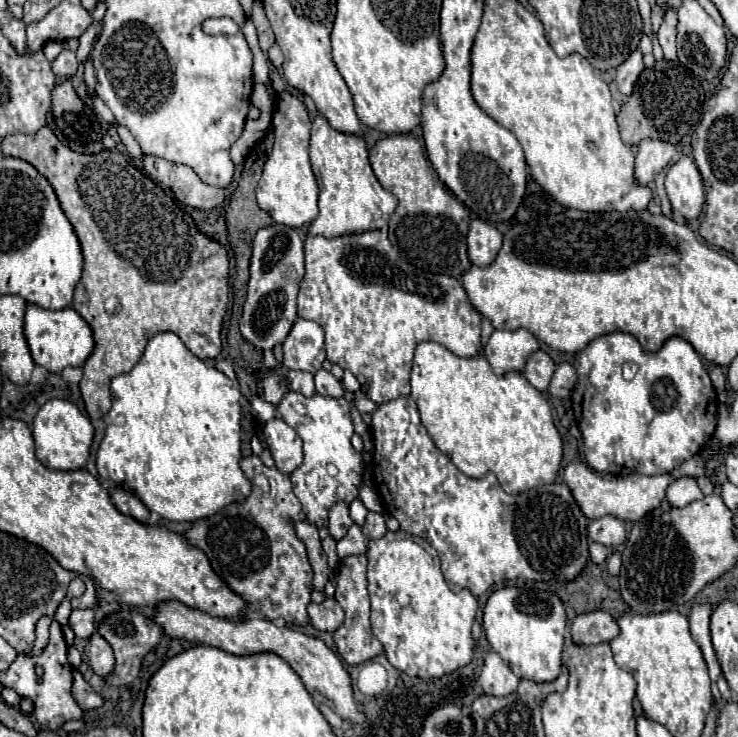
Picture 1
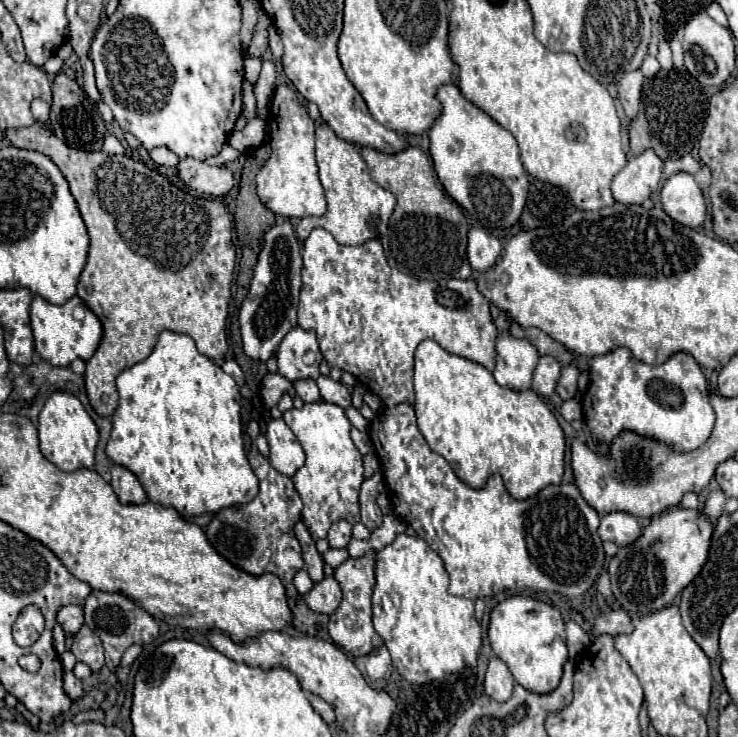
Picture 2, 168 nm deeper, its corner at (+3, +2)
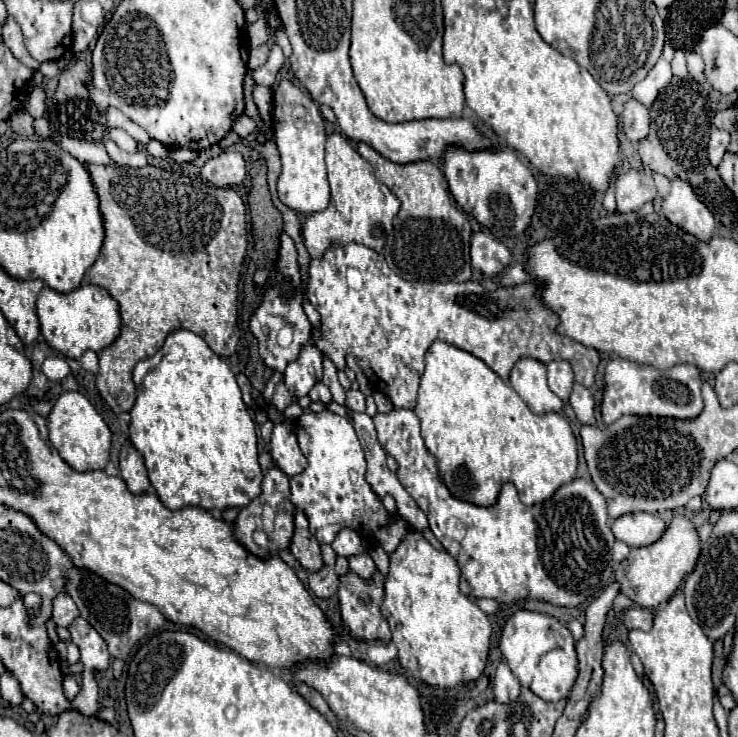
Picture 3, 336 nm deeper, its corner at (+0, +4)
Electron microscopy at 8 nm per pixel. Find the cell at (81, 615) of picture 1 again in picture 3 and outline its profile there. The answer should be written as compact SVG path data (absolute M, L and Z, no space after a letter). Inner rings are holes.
M63 592L57 594L57 598L53 600L53 616L51 616L51 620L57 626L69 626L77 616L79 616L79 610L77 610L75 602Z

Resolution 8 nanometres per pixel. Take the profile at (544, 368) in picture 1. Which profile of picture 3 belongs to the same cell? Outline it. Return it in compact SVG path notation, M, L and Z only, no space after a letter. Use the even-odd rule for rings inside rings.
M555 360L547 366L549 372L549 388L563 400L569 400L569 390L573 388L573 368L565 360Z

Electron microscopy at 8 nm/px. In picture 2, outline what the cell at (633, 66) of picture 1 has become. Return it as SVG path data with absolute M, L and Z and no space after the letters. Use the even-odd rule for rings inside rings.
M640 70L626 72L626 76L622 76L622 80L618 80L618 98L620 98L622 108L624 108L624 112L630 120L638 112L642 82L644 82L644 76L642 76Z

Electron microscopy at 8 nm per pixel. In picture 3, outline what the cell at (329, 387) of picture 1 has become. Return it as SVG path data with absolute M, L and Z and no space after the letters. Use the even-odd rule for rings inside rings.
M349 390L347 392L347 406L355 412L365 412L365 396L359 390Z

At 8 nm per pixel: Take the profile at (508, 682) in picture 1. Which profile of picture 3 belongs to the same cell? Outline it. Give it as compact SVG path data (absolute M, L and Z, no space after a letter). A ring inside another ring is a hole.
M503 660L503 662L497 666L495 680L493 680L495 700L497 700L497 702L503 702L503 704L515 702L515 700L519 698L519 690L521 690L519 680L515 678L515 674L511 672L511 668L509 668L507 662Z

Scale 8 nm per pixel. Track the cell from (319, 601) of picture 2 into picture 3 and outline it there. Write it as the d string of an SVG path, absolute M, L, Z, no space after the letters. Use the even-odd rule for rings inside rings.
M323 566L321 570L313 572L309 576L309 588L319 596L319 598L331 598L337 594L339 586L339 576L331 566Z

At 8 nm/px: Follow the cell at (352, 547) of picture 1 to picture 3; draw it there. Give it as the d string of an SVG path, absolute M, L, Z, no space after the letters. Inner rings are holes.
M363 552L363 554L357 554L349 560L349 566L353 572L361 574L361 578L373 578L373 570L375 570L375 564L373 564L373 558L369 556L369 552Z

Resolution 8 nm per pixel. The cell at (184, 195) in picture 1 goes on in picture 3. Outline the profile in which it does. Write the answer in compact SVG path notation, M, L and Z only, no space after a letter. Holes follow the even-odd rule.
M227 150L221 156L209 160L203 168L201 168L201 176L219 186L219 188L227 188L227 186L237 186L245 180L245 160L243 154L237 150Z

